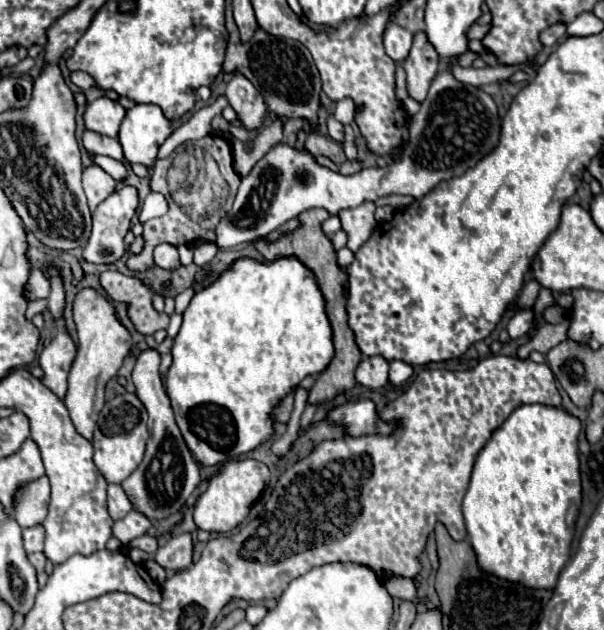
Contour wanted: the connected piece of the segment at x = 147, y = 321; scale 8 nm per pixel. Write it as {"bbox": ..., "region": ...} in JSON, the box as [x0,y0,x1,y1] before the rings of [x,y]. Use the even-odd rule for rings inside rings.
{"bbox":[100,271,168,335],"region":[[[104,271],[100,285],[112,301],[128,303],[128,317],[142,335],[154,335],[168,327],[168,315],[152,307],[152,289],[138,277],[126,277],[118,271]]]}

